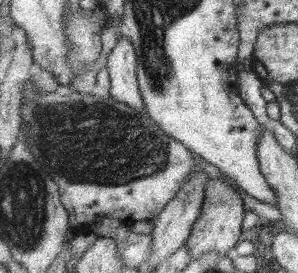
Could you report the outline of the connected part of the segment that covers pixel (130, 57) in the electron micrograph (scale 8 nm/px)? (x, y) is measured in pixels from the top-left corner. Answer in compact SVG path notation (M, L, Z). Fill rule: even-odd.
M125 35L117 38L106 60L110 96L133 109L144 110L135 74L137 54L131 41Z

